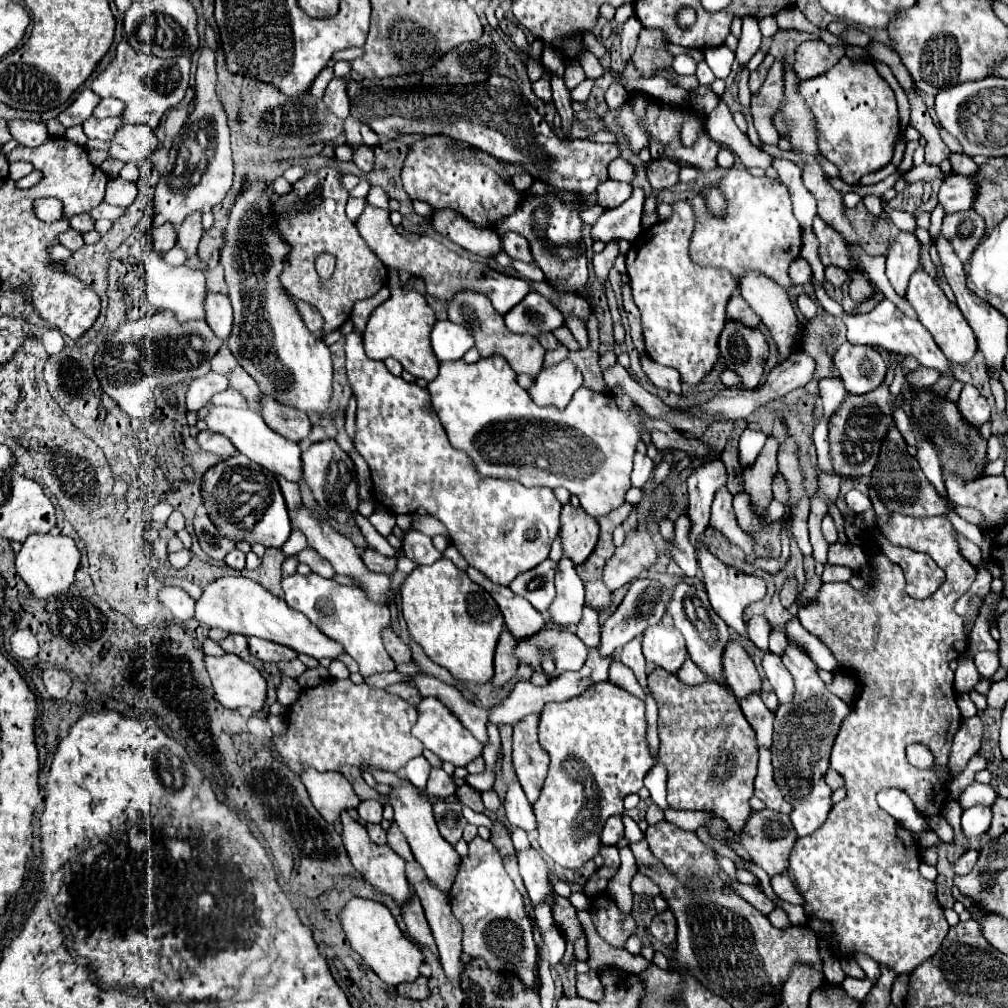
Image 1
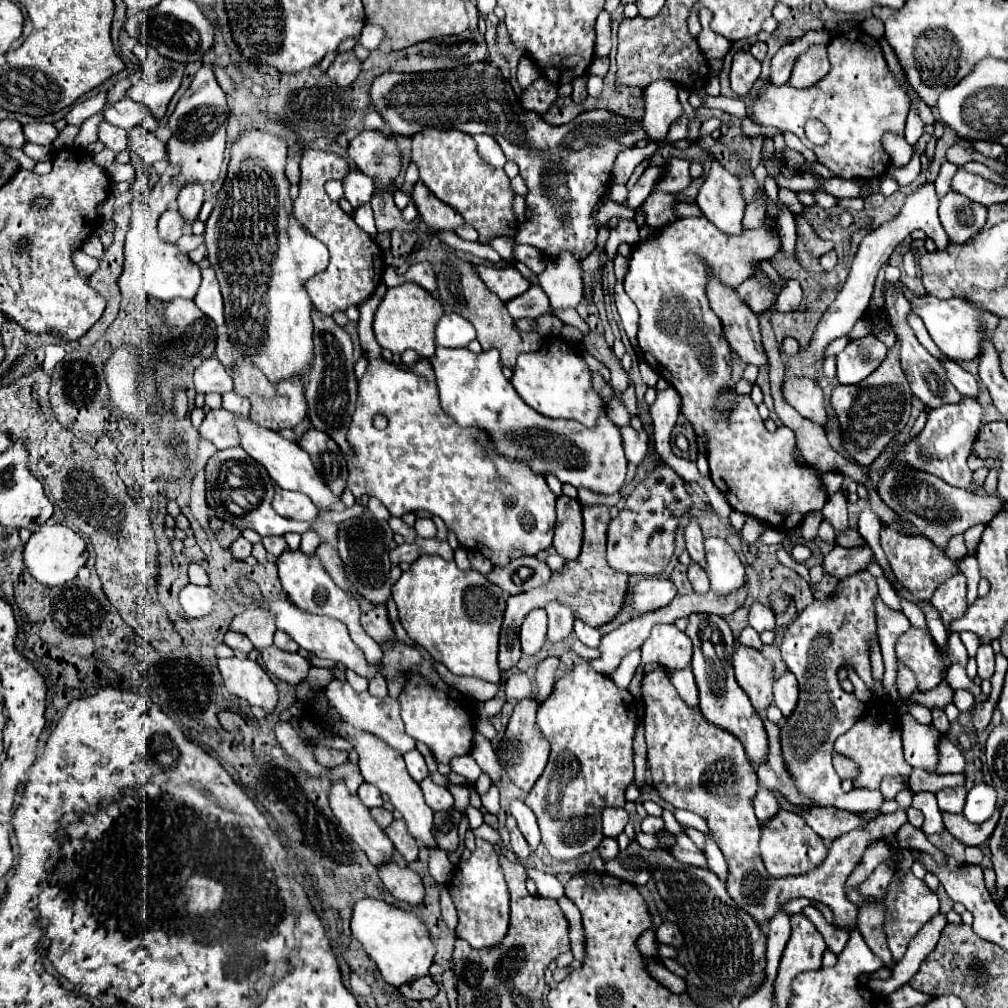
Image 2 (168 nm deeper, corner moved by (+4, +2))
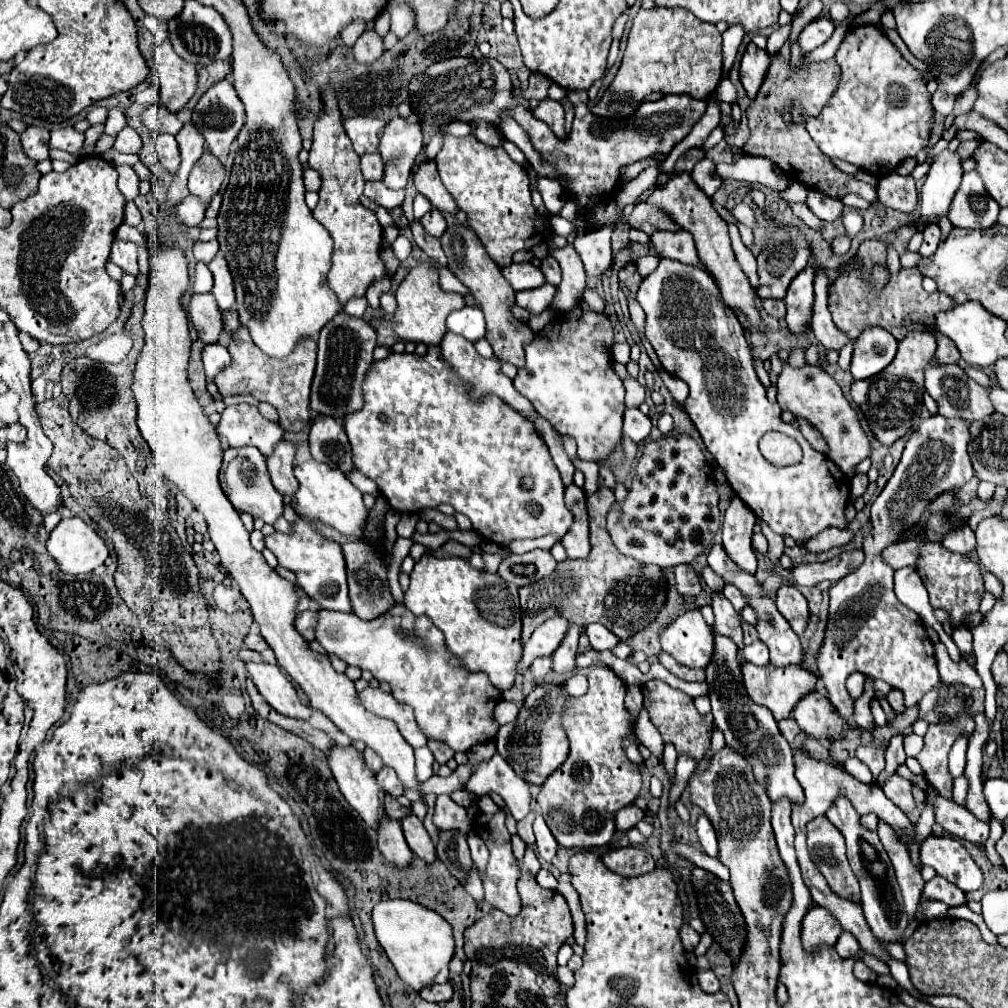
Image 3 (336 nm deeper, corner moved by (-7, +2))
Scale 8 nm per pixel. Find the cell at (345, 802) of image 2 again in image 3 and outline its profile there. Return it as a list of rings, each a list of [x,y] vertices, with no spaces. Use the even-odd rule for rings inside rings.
[[[332,747],[328,757],[332,775],[340,787],[340,793],[346,801],[358,811],[364,823],[370,829],[378,829],[384,819],[382,809],[382,789],[374,781],[374,775],[366,769],[362,761],[362,753],[350,747]]]

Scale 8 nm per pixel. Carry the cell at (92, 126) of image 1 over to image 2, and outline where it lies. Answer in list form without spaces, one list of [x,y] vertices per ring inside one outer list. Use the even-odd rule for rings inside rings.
[[[103,121],[103,123],[99,125],[99,139],[101,139],[109,149],[113,149],[115,153],[127,149],[127,133],[125,133],[123,129],[107,123],[107,121]]]

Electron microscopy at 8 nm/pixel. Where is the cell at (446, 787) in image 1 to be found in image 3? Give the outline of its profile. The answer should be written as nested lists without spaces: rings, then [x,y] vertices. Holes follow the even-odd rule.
[[[438,795],[436,797],[436,809],[434,809],[434,823],[438,829],[460,829],[464,833],[470,831],[470,823],[466,817],[466,809],[450,799],[450,795]]]

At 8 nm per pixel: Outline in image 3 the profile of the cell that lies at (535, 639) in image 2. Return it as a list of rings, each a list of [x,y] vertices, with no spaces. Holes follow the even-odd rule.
[[[552,617],[544,621],[524,645],[524,655],[518,661],[518,675],[524,675],[536,657],[550,657],[554,649],[560,645],[566,629],[568,621],[564,617]]]

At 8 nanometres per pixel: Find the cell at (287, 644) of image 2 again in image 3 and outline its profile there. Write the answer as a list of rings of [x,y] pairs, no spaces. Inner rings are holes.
[[[304,611],[304,613],[300,613],[298,619],[296,619],[296,625],[294,625],[296,631],[298,631],[306,641],[314,641],[314,621],[316,621],[314,613],[316,613],[316,611]]]

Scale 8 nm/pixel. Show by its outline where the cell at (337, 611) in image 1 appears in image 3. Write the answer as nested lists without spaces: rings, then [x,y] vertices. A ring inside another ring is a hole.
[[[298,521],[294,527],[292,535],[284,533],[274,533],[266,537],[266,547],[276,555],[278,563],[286,569],[290,569],[298,585],[306,591],[310,599],[314,599],[320,609],[334,609],[334,611],[344,611],[352,613],[350,597],[348,597],[348,587],[346,587],[346,569],[344,569],[344,555],[338,543],[324,539],[316,529],[312,529],[308,523]]]

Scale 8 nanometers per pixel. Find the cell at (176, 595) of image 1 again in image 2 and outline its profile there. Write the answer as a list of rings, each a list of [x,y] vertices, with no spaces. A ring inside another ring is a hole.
[[[189,583],[185,589],[181,589],[179,603],[185,615],[203,617],[213,609],[213,591],[211,587],[197,587]]]

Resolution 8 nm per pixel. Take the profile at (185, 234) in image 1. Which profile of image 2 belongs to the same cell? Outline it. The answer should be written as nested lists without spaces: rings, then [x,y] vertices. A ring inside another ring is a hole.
[[[183,185],[183,189],[179,189],[177,205],[179,205],[179,213],[187,219],[187,223],[193,223],[203,205],[203,187],[201,185]]]

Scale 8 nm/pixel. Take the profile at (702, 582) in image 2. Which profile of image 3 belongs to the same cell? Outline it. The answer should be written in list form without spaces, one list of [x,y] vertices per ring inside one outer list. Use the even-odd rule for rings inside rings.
[[[712,591],[712,609],[714,609],[714,629],[716,633],[722,633],[722,635],[728,635],[730,639],[736,641],[738,649],[742,649],[742,627],[740,627],[740,615],[734,613],[734,607],[730,605],[730,601],[724,597],[722,591]]]

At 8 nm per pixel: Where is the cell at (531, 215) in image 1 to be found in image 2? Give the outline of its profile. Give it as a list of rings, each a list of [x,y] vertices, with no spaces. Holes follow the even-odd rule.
[[[487,61],[471,63],[457,69],[447,71],[429,71],[429,73],[383,73],[383,79],[377,79],[371,91],[371,99],[377,105],[377,111],[385,117],[385,121],[393,127],[395,135],[415,135],[423,129],[459,129],[463,133],[487,133],[491,135],[503,149],[509,161],[519,165],[519,171],[529,187],[527,193],[527,209],[533,211],[533,217],[523,223],[517,235],[517,243],[527,243],[543,251],[547,257],[557,257],[563,249],[571,249],[579,259],[587,257],[595,247],[597,225],[593,219],[595,205],[607,195],[611,169],[617,155],[633,147],[637,141],[647,139],[647,133],[641,121],[631,121],[621,115],[615,115],[607,109],[593,109],[577,115],[573,121],[553,127],[545,123],[539,115],[525,111],[515,97],[507,79],[503,79],[501,71]]]

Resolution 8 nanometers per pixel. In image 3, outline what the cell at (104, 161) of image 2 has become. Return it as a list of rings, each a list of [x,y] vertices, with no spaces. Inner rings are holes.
[[[116,167],[116,171],[118,171],[118,189],[120,189],[120,193],[124,195],[124,199],[126,201],[132,201],[132,199],[136,199],[138,197],[138,177],[136,177],[136,173],[134,173],[134,169],[132,167]]]

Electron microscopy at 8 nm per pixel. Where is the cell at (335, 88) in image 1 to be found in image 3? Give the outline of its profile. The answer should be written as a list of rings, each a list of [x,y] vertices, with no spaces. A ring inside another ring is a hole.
[[[366,31],[354,43],[352,53],[356,63],[374,63],[384,53],[382,39],[376,35],[376,31]]]

